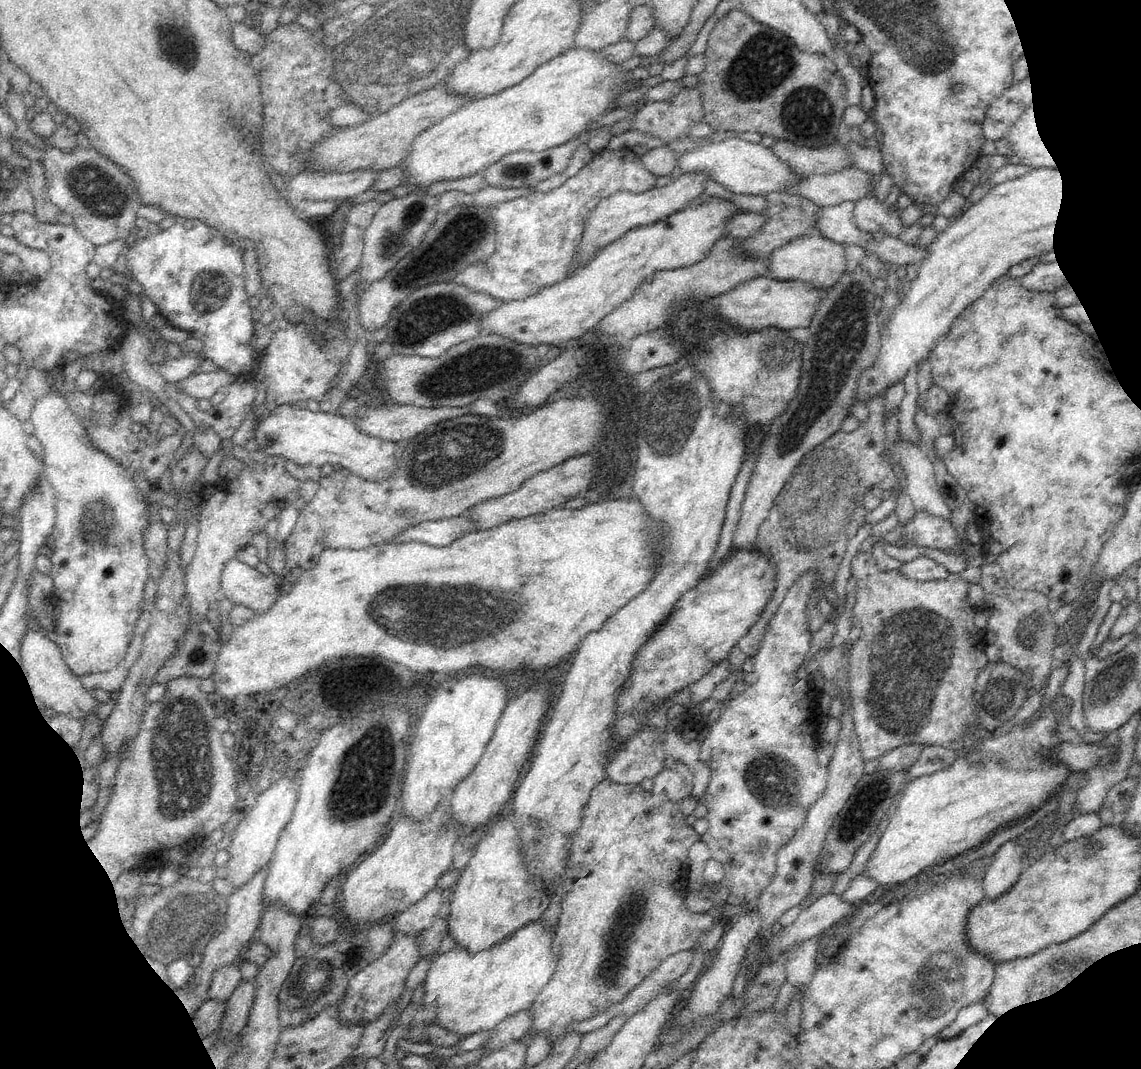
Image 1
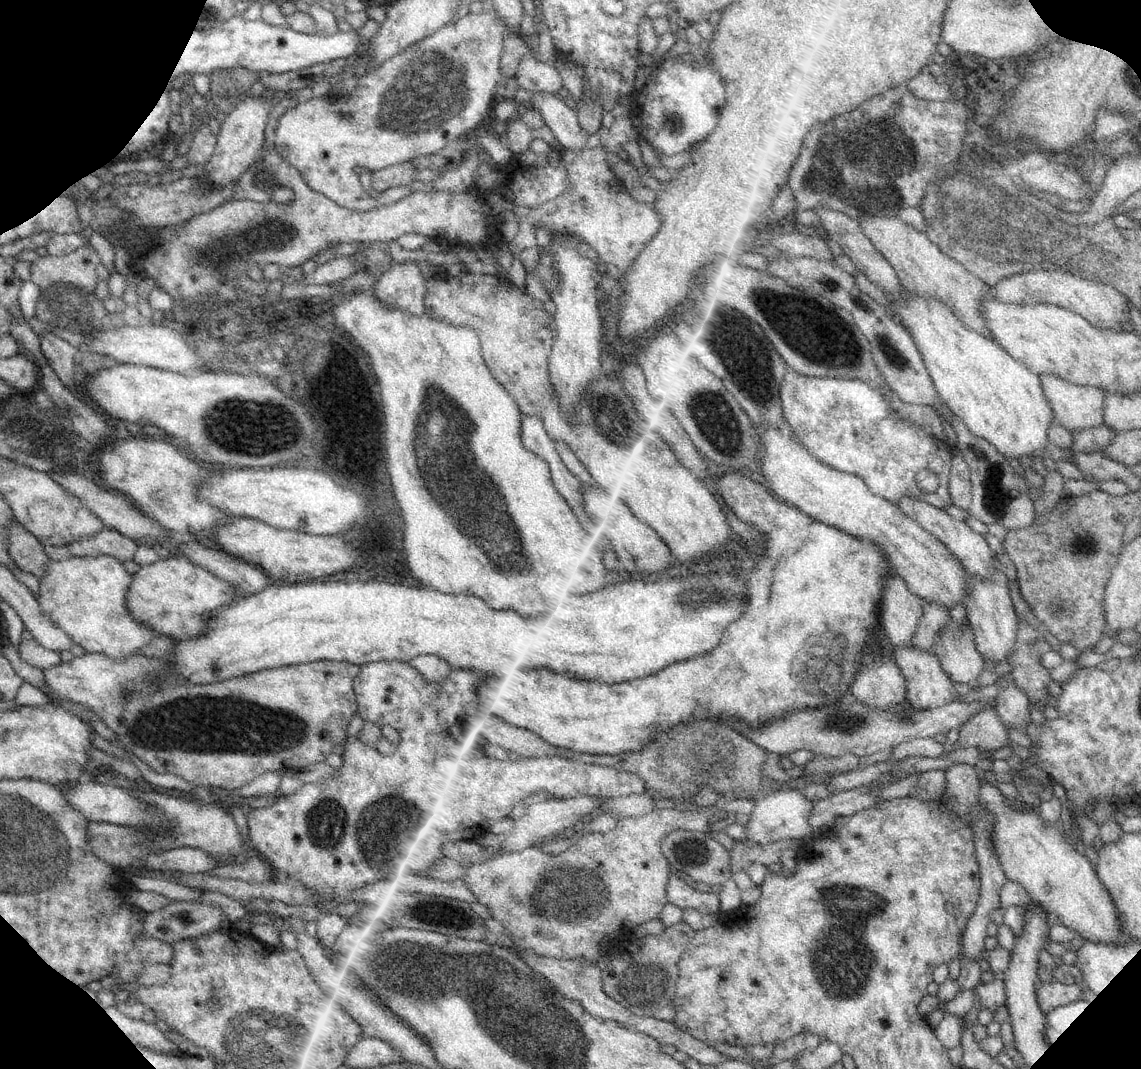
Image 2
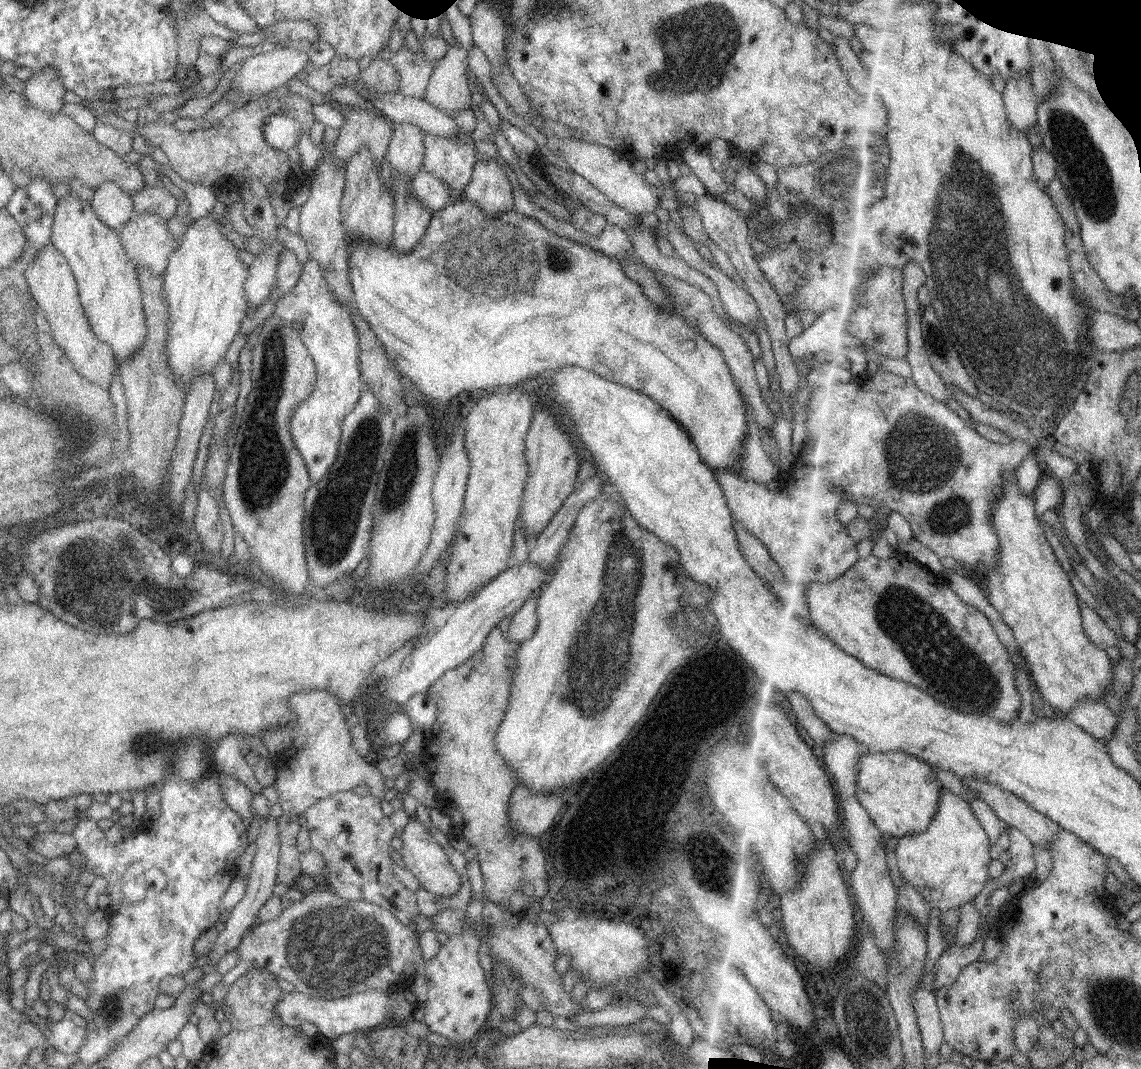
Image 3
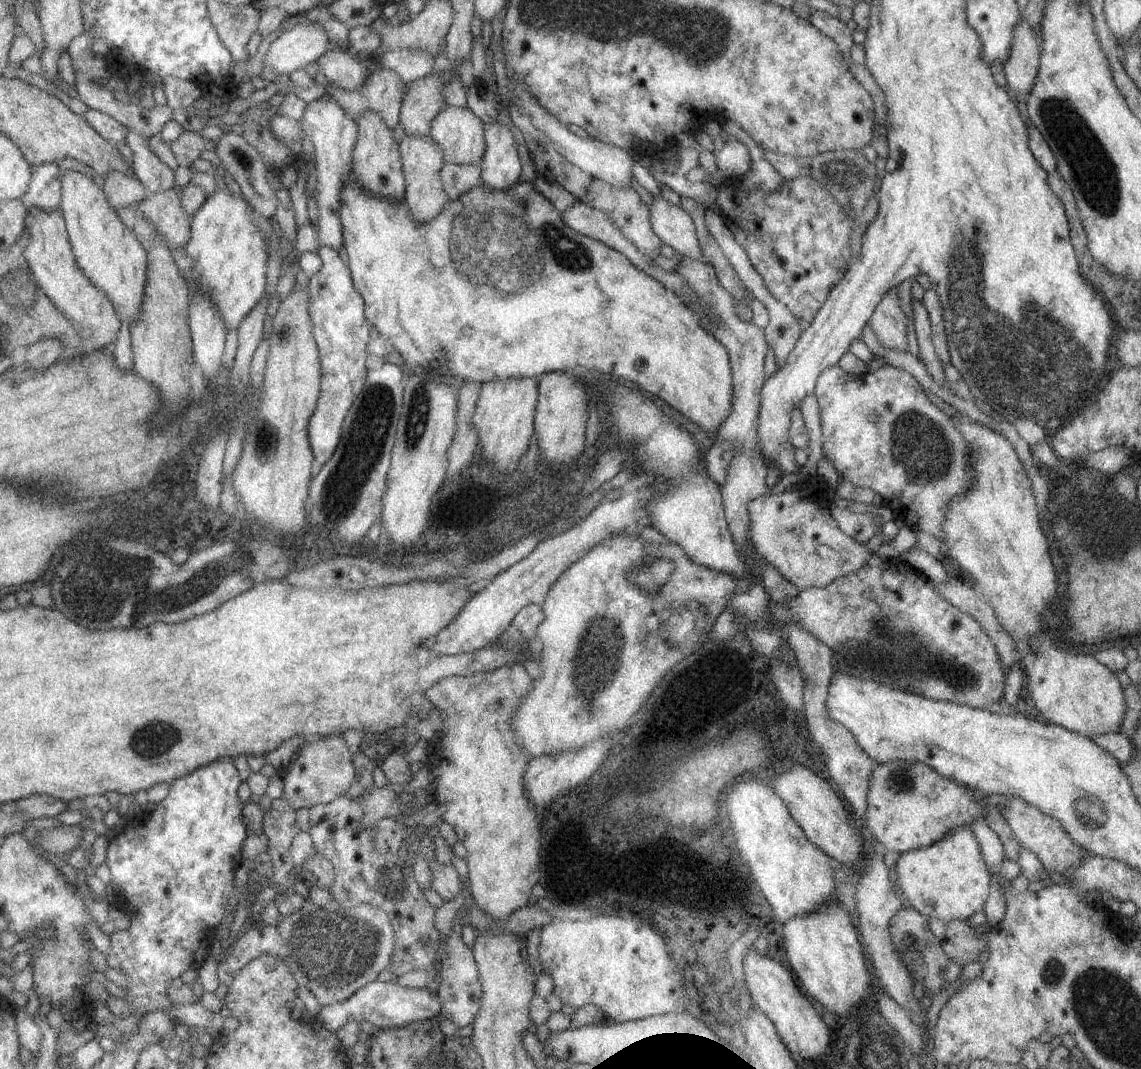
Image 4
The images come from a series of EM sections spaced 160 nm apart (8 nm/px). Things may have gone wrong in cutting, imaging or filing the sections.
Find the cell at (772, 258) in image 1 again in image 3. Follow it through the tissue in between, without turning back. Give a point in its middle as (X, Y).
(452, 160)

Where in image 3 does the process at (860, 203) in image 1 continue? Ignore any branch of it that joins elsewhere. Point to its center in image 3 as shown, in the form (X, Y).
(447, 90)

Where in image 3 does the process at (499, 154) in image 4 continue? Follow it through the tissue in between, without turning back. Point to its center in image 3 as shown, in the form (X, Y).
(489, 188)

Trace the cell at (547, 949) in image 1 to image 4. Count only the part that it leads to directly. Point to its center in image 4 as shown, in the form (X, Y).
(949, 882)

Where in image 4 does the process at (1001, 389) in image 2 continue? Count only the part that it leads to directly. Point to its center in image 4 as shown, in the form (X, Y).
(230, 249)

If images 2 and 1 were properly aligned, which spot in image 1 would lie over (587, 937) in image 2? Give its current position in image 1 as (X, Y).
(962, 659)

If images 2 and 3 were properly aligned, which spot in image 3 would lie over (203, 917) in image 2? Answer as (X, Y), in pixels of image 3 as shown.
(1097, 540)

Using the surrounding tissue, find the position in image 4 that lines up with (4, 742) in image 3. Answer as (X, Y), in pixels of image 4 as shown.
(5, 737)

